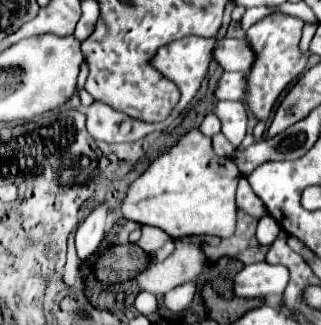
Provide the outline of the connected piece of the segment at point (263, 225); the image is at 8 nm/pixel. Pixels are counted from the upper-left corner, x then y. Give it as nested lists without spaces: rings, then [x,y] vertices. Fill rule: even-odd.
[[[264,215],[260,221],[258,221],[258,231],[256,231],[256,237],[260,241],[260,245],[270,245],[280,233],[280,227],[278,223],[272,219],[272,215]]]

